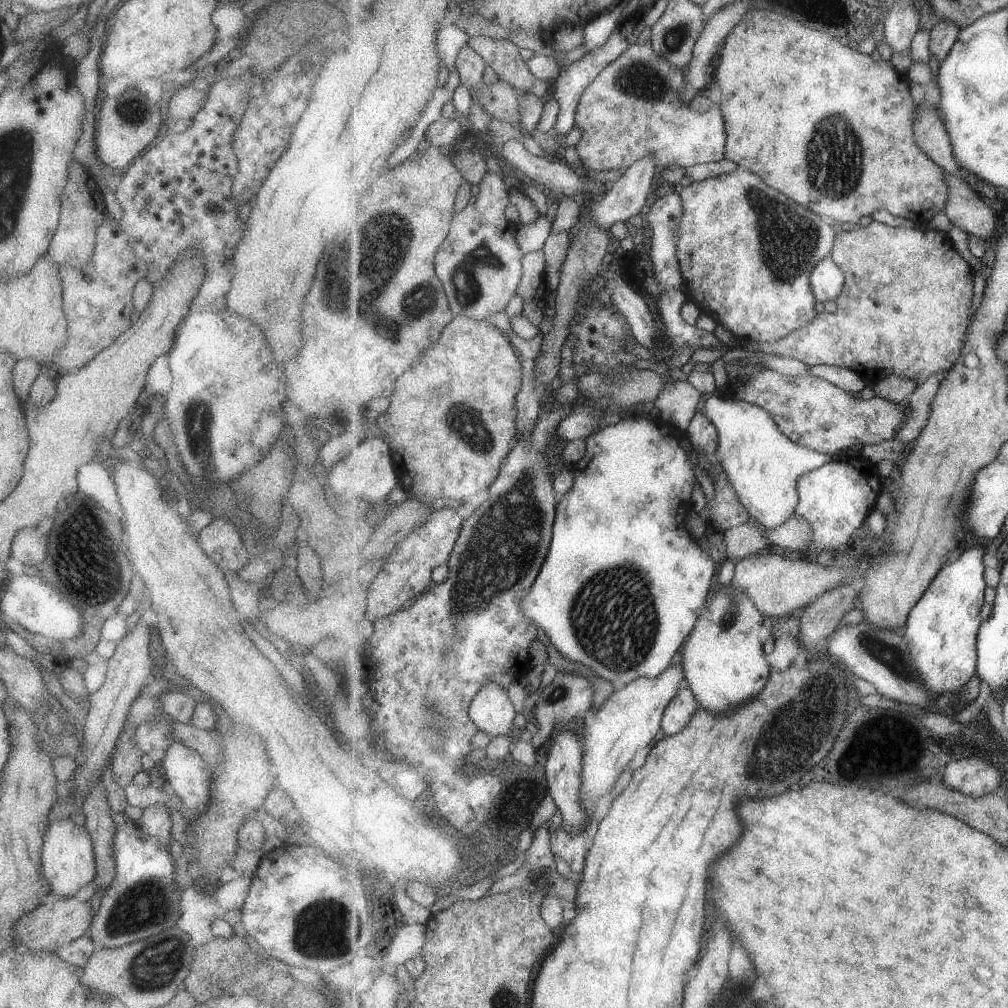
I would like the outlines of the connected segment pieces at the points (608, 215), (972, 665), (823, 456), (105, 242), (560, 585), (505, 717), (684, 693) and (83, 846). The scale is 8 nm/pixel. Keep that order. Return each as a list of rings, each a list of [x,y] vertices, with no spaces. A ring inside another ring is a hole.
[[[648,154],[646,158],[638,160],[632,168],[625,171],[623,176],[614,183],[614,188],[608,192],[606,198],[592,205],[592,212],[596,216],[596,222],[602,228],[610,231],[618,222],[626,222],[626,220],[640,214],[646,208],[646,205],[651,204],[653,201],[653,190],[660,173],[661,170],[656,164],[656,156],[654,154]]]
[[[972,546],[966,549],[961,557],[952,562],[950,566],[945,566],[942,572],[936,576],[936,580],[930,585],[928,592],[924,595],[921,602],[911,612],[909,624],[907,626],[906,638],[910,641],[910,650],[914,655],[918,670],[922,672],[924,686],[930,688],[934,694],[940,694],[945,699],[962,691],[974,676],[978,673],[979,662],[979,635],[982,625],[982,606],[984,606],[984,596],[986,596],[987,583],[984,566],[986,550],[982,546]]]
[[[718,391],[703,405],[704,414],[720,430],[719,454],[742,504],[748,508],[752,518],[767,528],[782,526],[798,510],[801,499],[798,480],[802,480],[804,474],[818,470],[834,460],[834,454],[796,444],[782,430],[774,415],[758,404],[746,400],[730,400],[725,392]]]
[[[107,218],[98,226],[92,258],[80,270],[60,266],[63,310],[67,320],[68,338],[62,350],[54,354],[55,369],[60,366],[69,372],[84,368],[103,350],[112,346],[132,322],[133,290],[136,282],[146,278],[148,265],[132,250],[130,241],[116,219]]]
[[[626,418],[611,420],[610,424],[591,435],[588,439],[589,452],[584,457],[584,463],[580,462],[576,466],[576,482],[572,490],[563,496],[559,501],[558,516],[555,526],[555,536],[553,547],[546,561],[542,574],[538,577],[534,588],[530,590],[530,594],[522,600],[522,612],[536,624],[542,628],[557,650],[566,658],[584,664],[599,674],[602,678],[611,683],[622,682],[629,685],[636,682],[642,676],[652,676],[658,678],[664,674],[670,664],[676,658],[676,652],[682,651],[682,646],[688,642],[690,634],[694,632],[700,616],[702,616],[702,608],[708,602],[713,588],[716,586],[716,576],[721,567],[721,563],[716,563],[711,558],[711,554],[705,554],[699,546],[696,538],[688,532],[686,528],[686,512],[690,510],[690,502],[692,494],[694,494],[694,486],[700,485],[696,482],[696,474],[694,474],[697,466],[712,477],[712,468],[714,464],[708,460],[708,456],[704,452],[700,452],[694,444],[690,444],[688,448],[680,446],[678,440],[678,430],[669,422],[664,422],[660,426],[657,418]]]
[[[488,684],[472,703],[470,714],[480,731],[493,738],[517,733],[514,720],[518,708],[512,703],[510,691],[508,693],[508,688],[502,684]]]
[[[687,682],[666,710],[663,720],[663,730],[666,736],[680,734],[684,728],[688,728],[694,716],[698,714],[698,710],[701,710],[701,702],[694,694],[692,686]]]
[[[73,818],[56,820],[48,825],[43,836],[42,866],[40,874],[48,882],[48,892],[72,898],[96,876],[96,861],[93,842],[85,826],[74,824]]]

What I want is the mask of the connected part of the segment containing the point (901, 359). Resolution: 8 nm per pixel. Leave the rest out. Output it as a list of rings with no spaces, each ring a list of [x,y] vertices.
[[[868,220],[863,225],[860,225],[858,230],[854,232],[842,232],[838,234],[836,246],[834,246],[834,254],[831,256],[846,272],[846,288],[842,292],[842,296],[838,298],[837,311],[830,313],[828,311],[820,312],[820,316],[800,328],[798,332],[792,332],[790,336],[786,336],[784,340],[773,343],[752,342],[744,350],[750,352],[761,352],[769,355],[784,355],[788,358],[795,358],[809,364],[811,366],[820,365],[838,365],[842,368],[850,368],[859,372],[868,382],[879,383],[888,376],[896,374],[902,378],[914,378],[921,384],[928,382],[930,378],[937,374],[944,374],[950,372],[956,363],[961,359],[962,352],[965,347],[965,340],[967,339],[970,322],[972,322],[972,308],[974,308],[974,296],[976,296],[976,288],[974,288],[974,268],[972,264],[966,260],[966,256],[956,248],[954,240],[950,233],[941,232],[940,230],[930,230],[930,227],[915,226],[914,228],[894,227],[890,224]]]

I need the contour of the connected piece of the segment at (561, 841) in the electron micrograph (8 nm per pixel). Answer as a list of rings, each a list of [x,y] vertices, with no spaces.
[[[595,821],[595,825],[590,824],[584,832],[572,834],[570,830],[566,830],[566,826],[560,824],[551,832],[551,845],[554,854],[559,858],[564,856],[570,862],[573,875],[577,877],[586,870],[586,862],[597,833],[596,828],[597,822]]]

